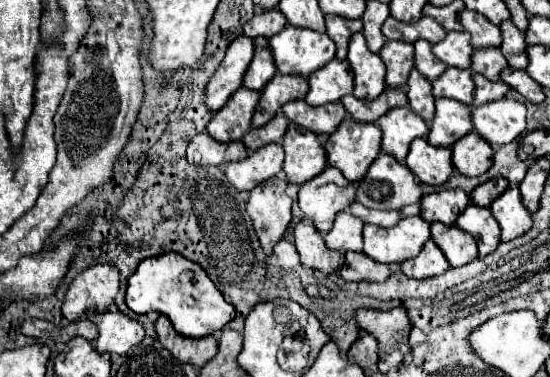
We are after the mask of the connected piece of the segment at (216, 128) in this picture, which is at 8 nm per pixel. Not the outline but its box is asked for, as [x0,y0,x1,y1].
[208,88,260,142]

